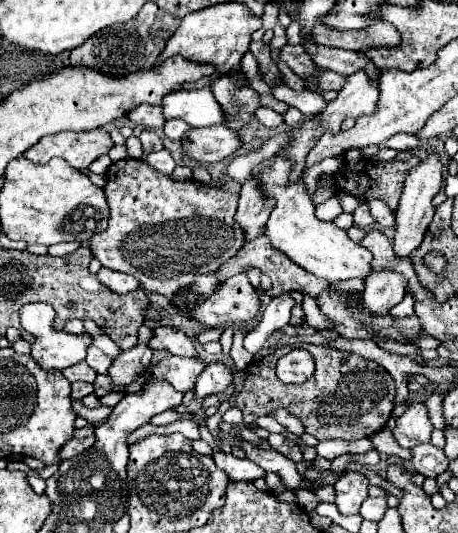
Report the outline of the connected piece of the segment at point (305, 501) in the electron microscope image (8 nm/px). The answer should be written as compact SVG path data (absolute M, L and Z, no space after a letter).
M292 489L294 491L294 495L296 495L296 501L298 501L298 505L306 511L306 513L310 513L310 511L314 511L314 507L320 503L318 499L316 499L316 495L312 495L312 493L304 493L302 489Z

